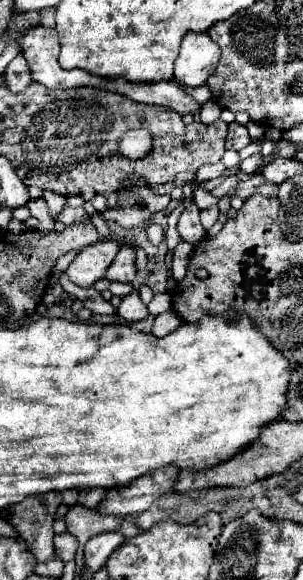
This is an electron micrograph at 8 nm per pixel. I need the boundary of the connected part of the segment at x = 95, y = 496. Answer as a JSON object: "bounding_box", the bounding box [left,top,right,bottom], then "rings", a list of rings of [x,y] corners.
{"bounding_box":[78,489,106,509],"rings":[[[100,489],[100,491],[80,491],[78,503],[84,503],[86,507],[94,509],[96,505],[100,505],[100,499],[104,499],[104,495],[106,495],[104,489]]]}

